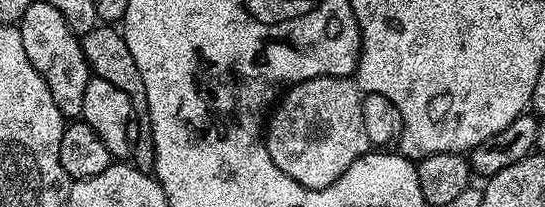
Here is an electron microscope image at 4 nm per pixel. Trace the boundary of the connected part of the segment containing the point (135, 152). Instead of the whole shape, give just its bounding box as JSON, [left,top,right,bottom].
[80,24,155,174]

